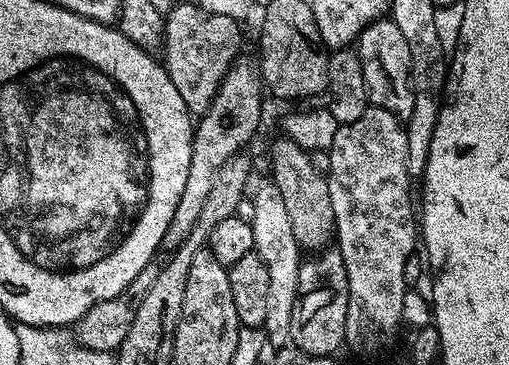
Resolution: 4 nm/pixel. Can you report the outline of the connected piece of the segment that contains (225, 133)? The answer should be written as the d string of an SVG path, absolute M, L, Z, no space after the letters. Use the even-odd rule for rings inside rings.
M236 62L225 75L219 85L217 95L211 101L211 105L205 110L204 115L196 120L193 128L193 144L191 145L191 169L187 169L187 189L183 189L183 197L179 197L179 205L175 205L175 217L171 217L171 225L167 225L167 233L163 233L161 251L172 253L177 247L183 245L183 241L191 234L195 221L202 212L202 206L206 203L207 193L216 181L217 174L222 171L225 163L233 159L243 147L247 146L261 123L261 91L263 95L263 80L258 68L249 63Z

